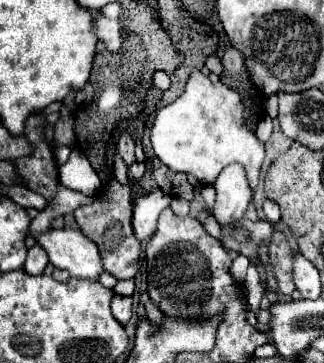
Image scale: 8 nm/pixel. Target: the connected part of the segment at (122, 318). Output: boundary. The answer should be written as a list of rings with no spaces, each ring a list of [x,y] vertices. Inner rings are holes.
[[[114,295],[112,297],[112,315],[118,319],[118,323],[126,325],[132,315],[132,297]]]

